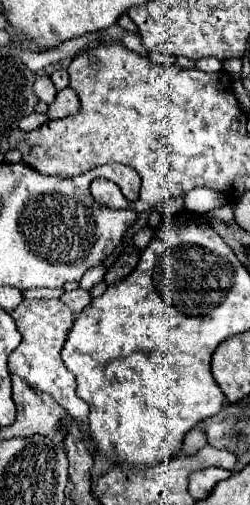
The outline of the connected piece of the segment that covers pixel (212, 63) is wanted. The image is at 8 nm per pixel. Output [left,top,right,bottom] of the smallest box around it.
[197,58,223,72]

